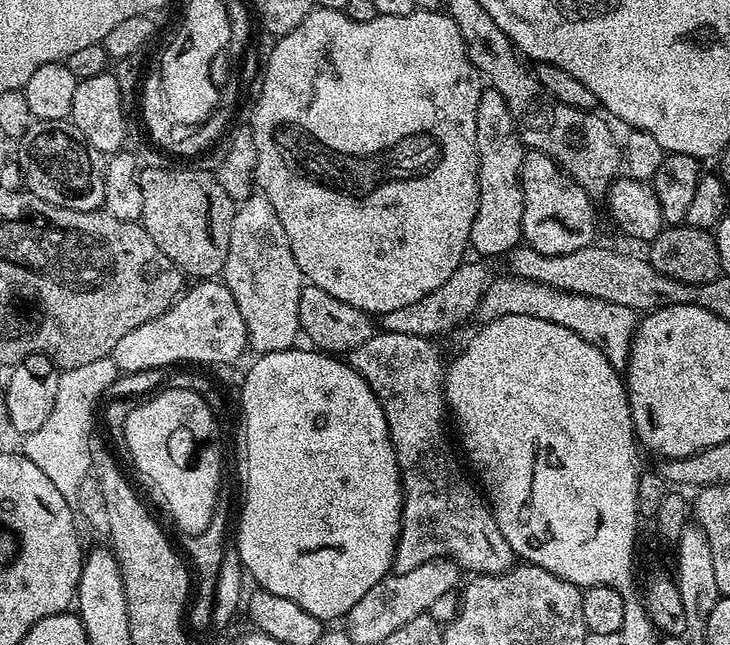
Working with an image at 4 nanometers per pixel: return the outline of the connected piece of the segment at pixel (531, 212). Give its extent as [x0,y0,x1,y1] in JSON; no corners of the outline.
[520,150,596,254]

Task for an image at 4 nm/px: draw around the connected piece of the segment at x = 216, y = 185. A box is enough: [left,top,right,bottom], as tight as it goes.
[139,168,237,278]

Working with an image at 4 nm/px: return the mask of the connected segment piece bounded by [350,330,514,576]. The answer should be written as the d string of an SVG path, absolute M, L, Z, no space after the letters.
M380 330L350 353L352 369L366 378L366 386L374 390L378 406L382 406L382 414L386 414L386 426L390 442L394 446L400 483L404 489L404 509L400 515L400 536L396 540L392 572L406 574L406 570L414 570L414 566L443 558L460 565L465 573L472 572L468 574L498 576L513 567L512 548L506 538L502 538L502 530L498 530L485 497L471 479L468 481L464 477L464 472L448 445L448 432L444 429L446 405L443 382L446 360L440 357L439 350L432 344L435 343L427 336L394 334Z

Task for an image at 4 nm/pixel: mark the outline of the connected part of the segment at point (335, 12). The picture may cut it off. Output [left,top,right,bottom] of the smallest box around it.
[250,6,482,314]

